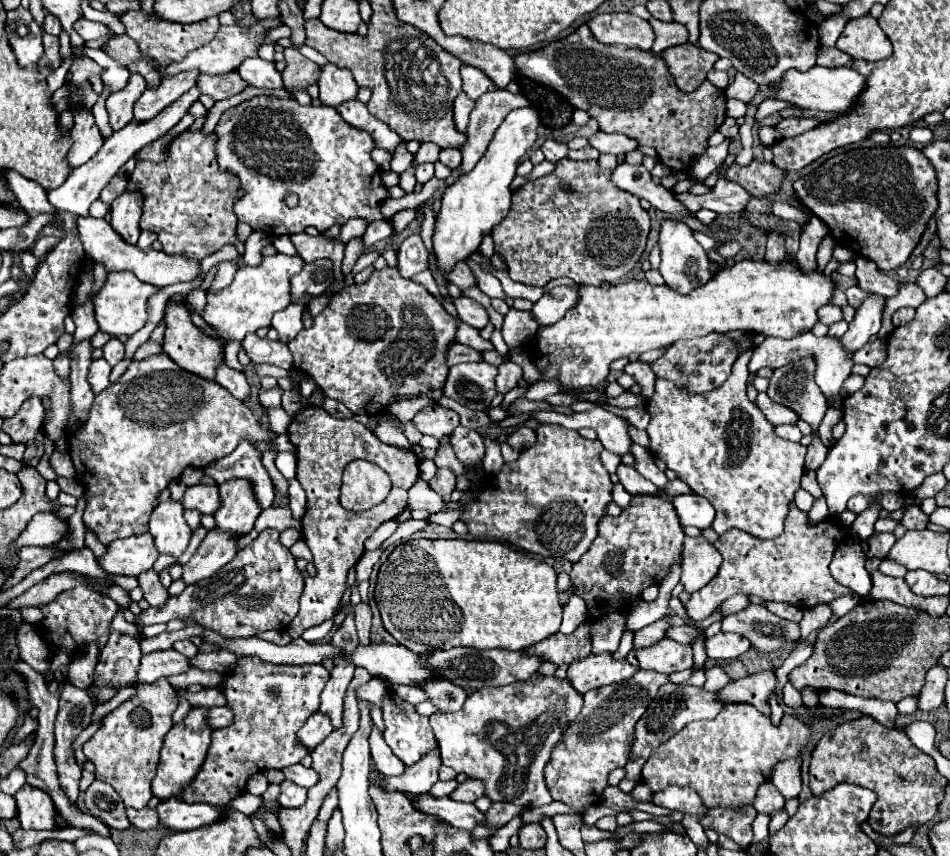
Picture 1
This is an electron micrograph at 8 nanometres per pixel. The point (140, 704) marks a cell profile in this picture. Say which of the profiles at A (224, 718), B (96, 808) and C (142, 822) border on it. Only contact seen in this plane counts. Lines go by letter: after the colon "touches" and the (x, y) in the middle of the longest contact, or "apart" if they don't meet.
A: apart
B: touches (114, 789)
C: touches (136, 808)

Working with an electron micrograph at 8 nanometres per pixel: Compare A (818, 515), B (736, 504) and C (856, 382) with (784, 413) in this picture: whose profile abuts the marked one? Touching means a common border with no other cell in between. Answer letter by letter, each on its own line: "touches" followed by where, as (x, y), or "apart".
A: apart
B: touches (764, 414)
C: apart

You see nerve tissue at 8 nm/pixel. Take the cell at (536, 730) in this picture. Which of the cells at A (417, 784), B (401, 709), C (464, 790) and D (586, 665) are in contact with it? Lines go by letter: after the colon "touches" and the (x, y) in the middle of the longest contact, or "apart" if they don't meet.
A: touches (439, 754)
B: touches (432, 731)
C: touches (481, 782)
D: touches (574, 687)

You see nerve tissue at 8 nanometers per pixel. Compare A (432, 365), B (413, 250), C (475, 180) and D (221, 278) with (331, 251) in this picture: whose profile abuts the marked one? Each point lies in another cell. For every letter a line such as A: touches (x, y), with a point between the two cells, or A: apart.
A: touches (337, 291)
B: apart
C: apart
D: apart

